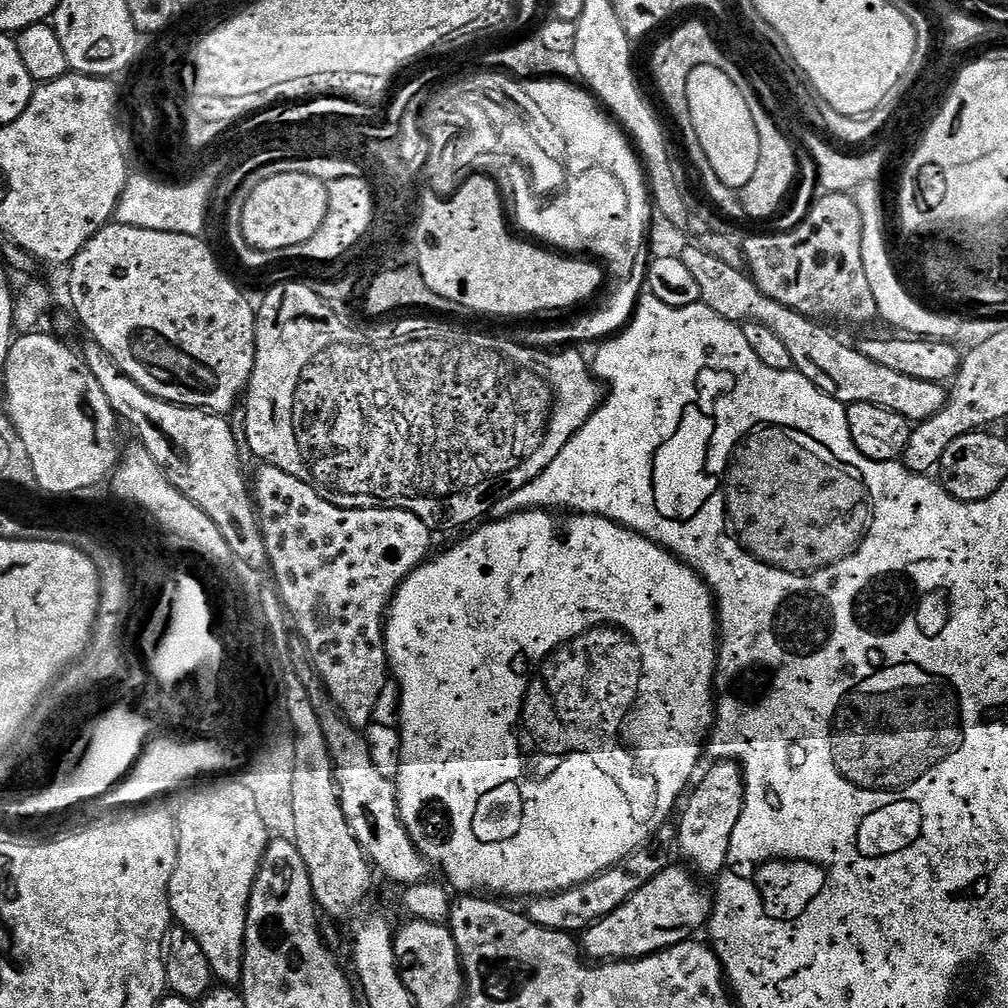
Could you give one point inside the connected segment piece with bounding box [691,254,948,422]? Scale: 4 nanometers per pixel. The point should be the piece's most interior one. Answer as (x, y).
(845, 373)

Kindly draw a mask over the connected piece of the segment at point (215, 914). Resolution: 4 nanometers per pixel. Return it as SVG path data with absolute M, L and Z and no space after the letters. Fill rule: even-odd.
M220 778L217 784L208 784L192 792L184 800L180 812L175 813L178 834L178 866L174 866L174 878L170 878L170 906L175 923L186 929L202 946L210 961L213 977L221 985L236 986L244 973L244 935L248 903L252 887L260 873L260 863L270 843L270 833L258 814L254 794L245 786L243 779Z

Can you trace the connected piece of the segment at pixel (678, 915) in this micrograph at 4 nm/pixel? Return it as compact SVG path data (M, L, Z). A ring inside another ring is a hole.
M679 867L664 868L662 874L650 878L642 890L622 902L618 910L585 928L582 933L583 955L592 962L637 960L693 939L697 935L695 932L699 928L701 931L712 919L714 896L699 884L701 881L687 867Z

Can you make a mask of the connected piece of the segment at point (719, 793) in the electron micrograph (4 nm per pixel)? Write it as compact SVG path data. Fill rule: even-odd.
M720 760L711 766L713 768L704 777L699 777L700 785L698 780L695 787L687 793L684 813L683 808L679 813L680 829L676 832L676 844L684 855L683 863L693 873L716 878L728 865L730 838L734 834L734 826L738 826L738 818L742 818L744 769L734 760Z

